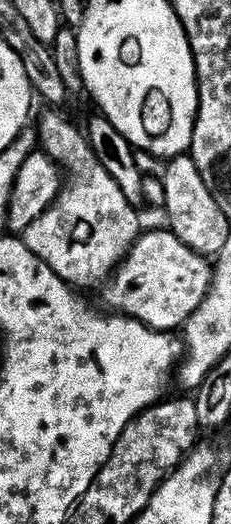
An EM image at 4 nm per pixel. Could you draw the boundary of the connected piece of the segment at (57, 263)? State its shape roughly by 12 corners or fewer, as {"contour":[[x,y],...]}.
{"contour":[[62,112],[37,124],[66,188],[21,239],[67,285],[102,286],[139,212]]}

